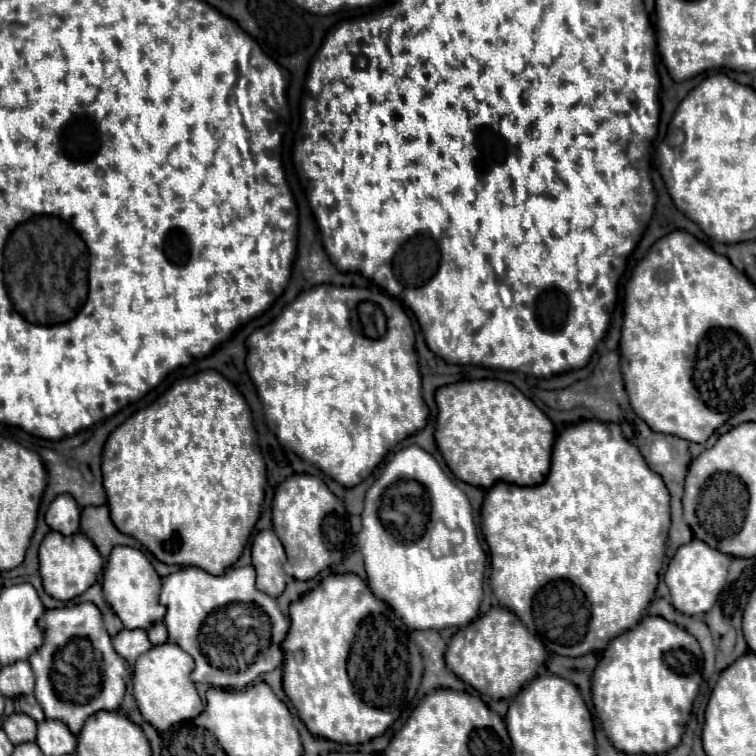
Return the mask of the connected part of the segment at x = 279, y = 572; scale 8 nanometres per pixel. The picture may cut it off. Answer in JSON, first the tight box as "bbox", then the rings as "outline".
{"bbox":[253,530,287,598],"outline":[[[263,530],[255,536],[253,546],[253,566],[257,570],[257,588],[271,598],[277,598],[287,584],[283,564],[287,562],[283,544],[273,530]]]}

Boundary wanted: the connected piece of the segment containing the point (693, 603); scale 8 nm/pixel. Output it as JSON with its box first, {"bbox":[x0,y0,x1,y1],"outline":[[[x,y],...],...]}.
{"bbox":[665,538,731,616],"outline":[[[693,538],[689,544],[679,546],[665,574],[665,584],[671,592],[671,604],[675,606],[675,610],[687,616],[709,612],[717,602],[717,596],[725,584],[729,564],[731,564],[731,556],[723,556],[723,552],[715,552],[715,548],[707,548],[703,540]]]}

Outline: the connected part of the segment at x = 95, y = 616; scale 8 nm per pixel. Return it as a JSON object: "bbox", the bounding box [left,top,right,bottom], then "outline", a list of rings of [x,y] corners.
{"bbox":[29,602,131,736],"outline":[[[91,602],[73,608],[47,610],[43,628],[47,628],[47,640],[29,660],[35,674],[35,698],[39,700],[45,718],[61,720],[77,736],[89,716],[99,710],[117,710],[121,706],[131,668],[113,650],[101,612]]]}

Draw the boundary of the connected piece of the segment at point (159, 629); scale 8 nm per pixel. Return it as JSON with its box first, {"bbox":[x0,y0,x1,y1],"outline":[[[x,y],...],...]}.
{"bbox":[147,624,167,644],"outline":[[[153,624],[149,630],[147,630],[147,634],[149,634],[149,640],[151,640],[151,644],[165,644],[167,642],[167,628],[165,628],[165,624]]]}

